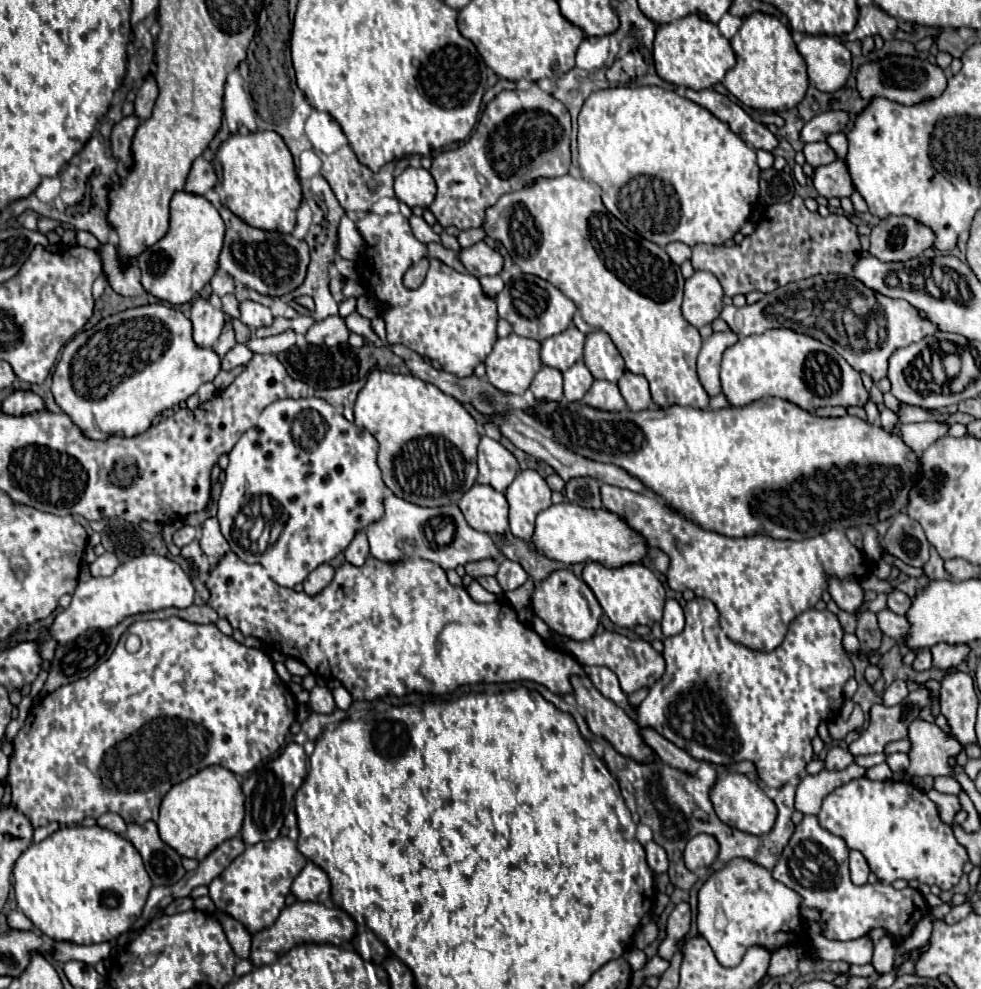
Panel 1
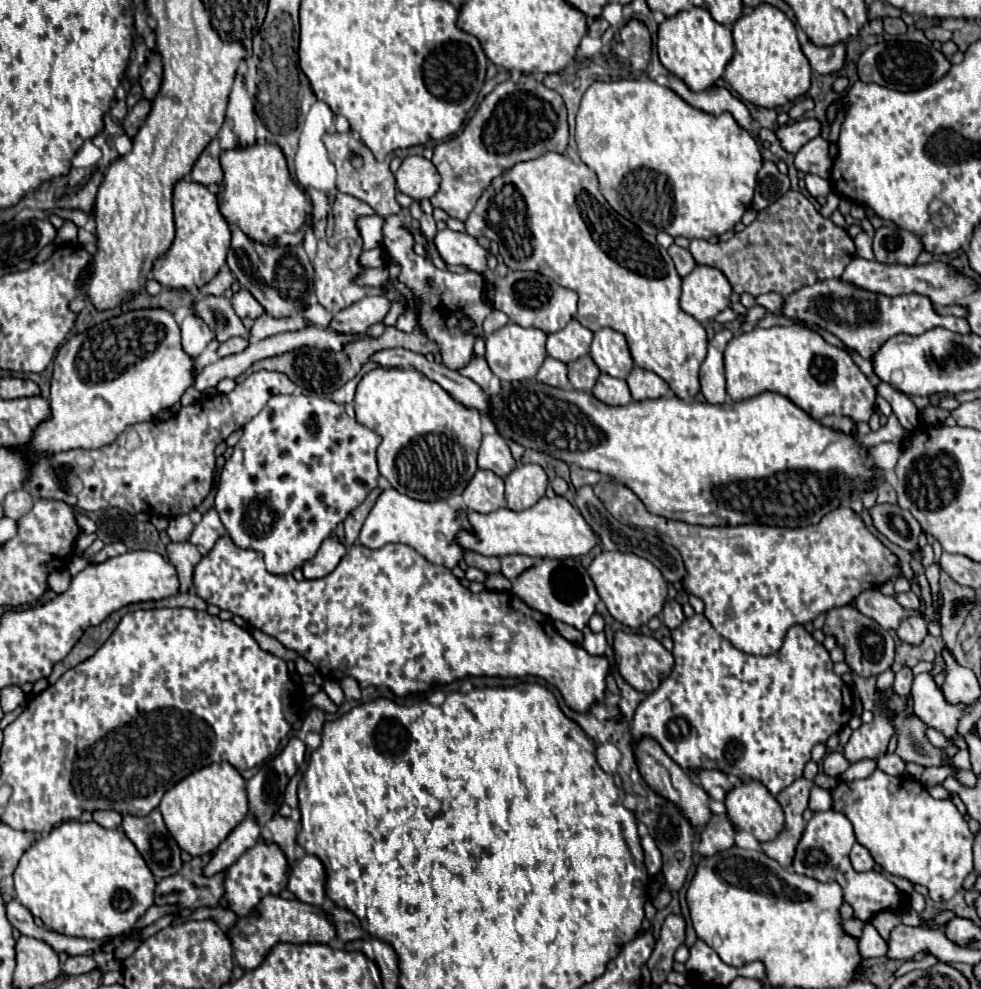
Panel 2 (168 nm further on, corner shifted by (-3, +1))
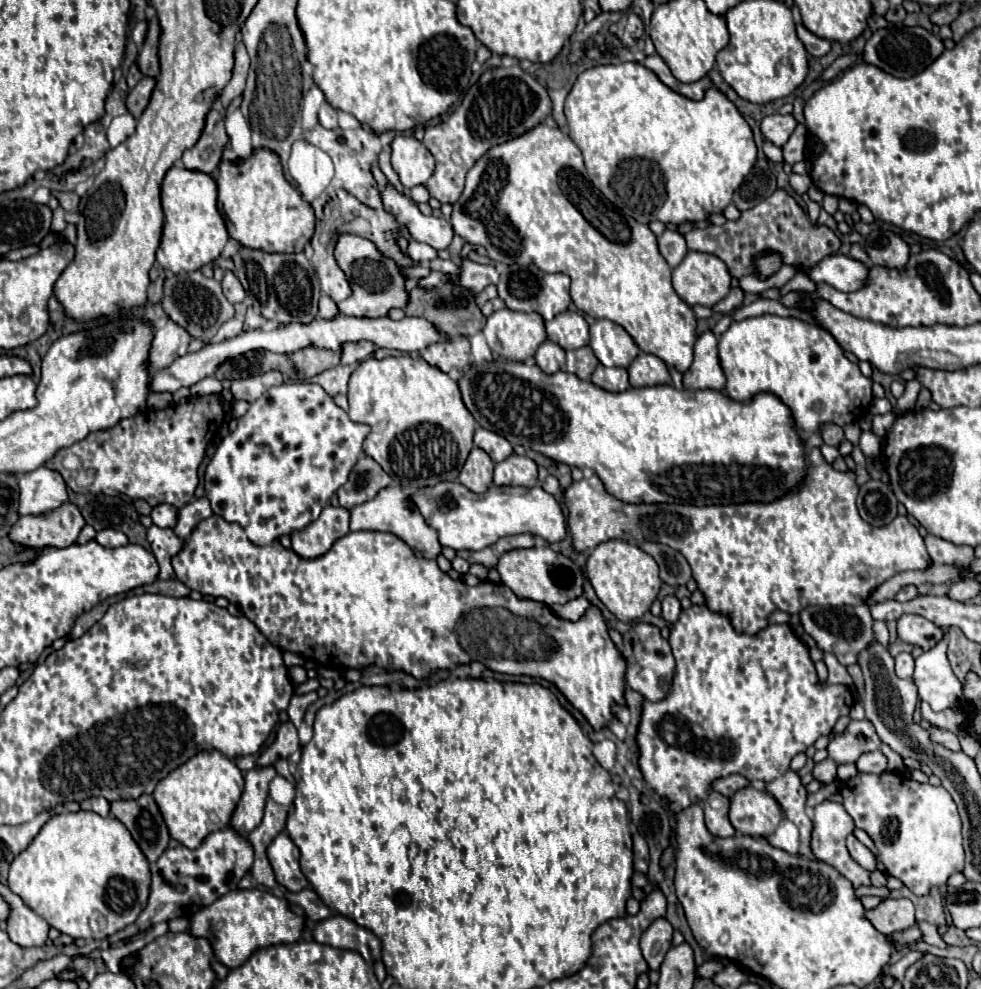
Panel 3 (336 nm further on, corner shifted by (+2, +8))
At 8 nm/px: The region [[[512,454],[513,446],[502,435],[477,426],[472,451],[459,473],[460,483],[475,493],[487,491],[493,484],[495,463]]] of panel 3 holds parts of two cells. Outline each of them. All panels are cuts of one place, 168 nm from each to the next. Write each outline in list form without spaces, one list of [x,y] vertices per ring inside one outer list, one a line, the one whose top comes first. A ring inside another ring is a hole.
[[[477,426],[474,433],[473,446],[486,451],[490,455],[490,459],[495,463],[504,461],[506,457],[513,454],[513,446],[502,435],[483,429],[480,426]]]
[[[473,446],[466,462],[461,467],[459,481],[472,492],[487,491],[493,484],[494,467],[495,462],[490,459],[490,455],[480,447]]]

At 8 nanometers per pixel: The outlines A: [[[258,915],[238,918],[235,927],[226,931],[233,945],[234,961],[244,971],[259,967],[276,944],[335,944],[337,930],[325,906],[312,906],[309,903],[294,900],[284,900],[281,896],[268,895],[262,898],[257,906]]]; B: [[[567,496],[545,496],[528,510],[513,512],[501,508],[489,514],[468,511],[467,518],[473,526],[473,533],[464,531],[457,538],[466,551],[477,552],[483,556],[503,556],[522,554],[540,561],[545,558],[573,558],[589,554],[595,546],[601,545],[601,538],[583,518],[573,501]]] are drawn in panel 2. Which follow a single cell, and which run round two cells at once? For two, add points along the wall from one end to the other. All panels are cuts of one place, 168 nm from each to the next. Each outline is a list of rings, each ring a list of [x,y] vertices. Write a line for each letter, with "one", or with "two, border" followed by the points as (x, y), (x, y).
A: one
B: one

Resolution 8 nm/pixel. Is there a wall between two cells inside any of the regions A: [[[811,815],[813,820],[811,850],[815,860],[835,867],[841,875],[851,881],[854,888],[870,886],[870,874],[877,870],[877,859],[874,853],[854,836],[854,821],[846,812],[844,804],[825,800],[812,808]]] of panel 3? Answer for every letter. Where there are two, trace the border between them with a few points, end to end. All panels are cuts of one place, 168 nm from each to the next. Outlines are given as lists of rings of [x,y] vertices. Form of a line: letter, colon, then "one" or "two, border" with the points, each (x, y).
A: two, border (852, 834), (850, 833), (844, 842), (847, 852), (863, 868), (870, 872)

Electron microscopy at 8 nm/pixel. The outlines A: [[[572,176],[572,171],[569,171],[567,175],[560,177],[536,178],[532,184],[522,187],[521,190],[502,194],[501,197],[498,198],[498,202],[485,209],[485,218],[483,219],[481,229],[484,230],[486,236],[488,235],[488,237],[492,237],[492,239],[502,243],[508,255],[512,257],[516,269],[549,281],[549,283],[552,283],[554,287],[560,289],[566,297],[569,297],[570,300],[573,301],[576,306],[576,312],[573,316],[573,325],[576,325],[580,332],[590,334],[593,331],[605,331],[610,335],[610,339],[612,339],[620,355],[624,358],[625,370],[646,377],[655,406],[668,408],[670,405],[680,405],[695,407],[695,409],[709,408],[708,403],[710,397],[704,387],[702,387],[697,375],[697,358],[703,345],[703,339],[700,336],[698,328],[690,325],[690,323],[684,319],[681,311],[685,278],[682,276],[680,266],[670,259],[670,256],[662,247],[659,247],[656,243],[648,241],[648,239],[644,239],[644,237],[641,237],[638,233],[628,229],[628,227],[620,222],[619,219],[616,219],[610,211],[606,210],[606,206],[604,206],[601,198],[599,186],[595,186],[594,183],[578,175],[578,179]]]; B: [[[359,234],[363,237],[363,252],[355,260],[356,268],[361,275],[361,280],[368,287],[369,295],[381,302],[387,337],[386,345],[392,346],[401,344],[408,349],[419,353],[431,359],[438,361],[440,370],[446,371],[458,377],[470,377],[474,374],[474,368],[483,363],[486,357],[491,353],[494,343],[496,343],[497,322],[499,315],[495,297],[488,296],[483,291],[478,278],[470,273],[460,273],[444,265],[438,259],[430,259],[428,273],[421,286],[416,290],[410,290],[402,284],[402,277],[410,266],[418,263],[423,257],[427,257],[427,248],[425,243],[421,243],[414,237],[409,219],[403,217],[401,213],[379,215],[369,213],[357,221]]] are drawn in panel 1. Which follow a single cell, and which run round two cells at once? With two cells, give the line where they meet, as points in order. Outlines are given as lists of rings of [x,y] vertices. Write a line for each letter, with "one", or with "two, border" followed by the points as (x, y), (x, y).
A: one
B: one

